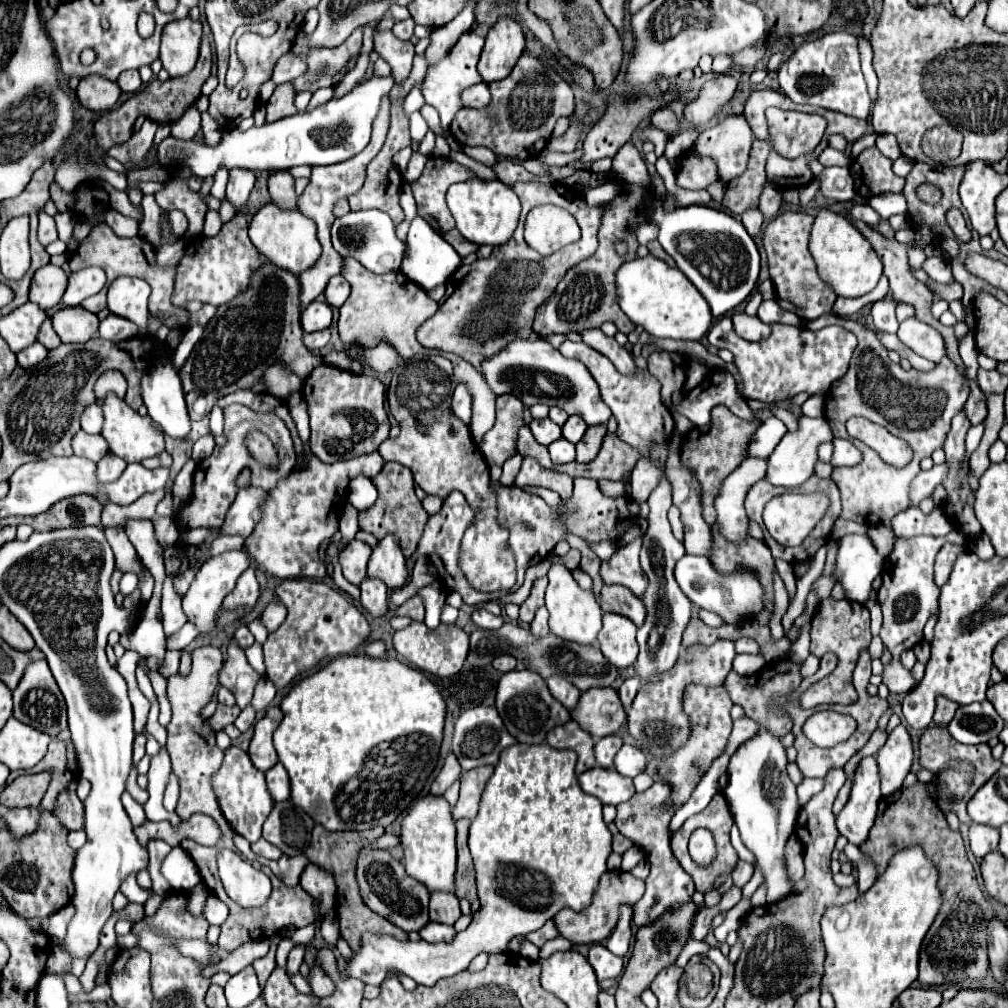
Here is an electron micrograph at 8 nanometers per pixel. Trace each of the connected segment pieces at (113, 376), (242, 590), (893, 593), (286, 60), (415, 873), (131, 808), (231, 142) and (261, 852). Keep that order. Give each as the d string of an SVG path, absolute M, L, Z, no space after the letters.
M107 371L103 373L97 383L95 383L95 395L97 395L97 405L103 405L107 393L115 393L119 399L125 397L127 391L127 381L119 371Z
M251 563L251 567L239 577L239 583L235 585L235 589L223 599L223 607L225 609L233 609L239 605L253 605L259 599L259 585L255 579L255 563Z
M951 531L947 537L929 537L929 535L919 535L919 537L909 537L909 539L897 539L895 541L895 549L889 555L889 567L885 567L883 573L883 585L879 589L877 595L877 603L883 609L883 627L881 627L881 639L883 643L889 647L891 651L891 663L883 667L883 683L889 687L891 693L903 693L909 691L915 686L915 681L909 671L903 667L901 663L901 653L903 649L909 649L913 645L917 645L923 639L923 627L927 623L927 619L937 611L937 599L939 599L939 587L933 581L933 565L935 565L935 555L939 553L941 545L949 541L949 543L965 543L965 535L961 535L961 531Z
M289 51L289 53L281 55L279 61L275 63L271 81L273 81L275 85L281 85L283 81L291 81L291 79L303 75L305 69L307 69L305 61L303 61L299 55L293 55L293 51Z
M427 795L421 797L401 821L403 861L407 875L427 885L429 891L453 891L453 875L455 875L455 821L451 817L451 807L445 797Z
M127 791L123 793L121 801L123 801L123 807L125 807L125 811L127 815L129 815L129 819L131 819L131 823L133 823L133 825L139 825L139 823L143 823L143 821L145 821L143 807L141 807L137 801L133 801L133 797L131 797Z
M371 75L369 79L359 81L343 97L333 97L325 105L283 117L275 123L265 123L261 127L251 127L241 131L239 127L223 131L217 145L207 145L199 141L183 141L167 137L159 145L159 163L163 167L189 169L193 175L205 179L215 175L221 167L225 169L249 169L249 171L279 171L291 169L295 165L333 165L341 163L359 151L363 151L371 139L373 121L379 113L383 97L389 95L395 81L389 77Z
M259 839L257 843L253 843L251 849L253 849L255 855L265 857L265 859L279 859L279 857L283 855L279 847L275 847L273 843L269 843L269 841L265 841L265 839Z

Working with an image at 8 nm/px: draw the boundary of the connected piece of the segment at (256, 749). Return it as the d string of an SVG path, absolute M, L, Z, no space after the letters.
M269 707L265 717L257 721L255 735L249 745L249 757L259 771L269 771L277 763L277 753L273 747L273 733L281 723L283 713L279 707Z

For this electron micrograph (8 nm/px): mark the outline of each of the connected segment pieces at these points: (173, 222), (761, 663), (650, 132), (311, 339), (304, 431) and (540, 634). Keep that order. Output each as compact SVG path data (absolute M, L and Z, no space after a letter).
M171 211L169 213L169 227L171 227L171 233L175 235L175 237L185 237L185 233L187 233L187 227L189 227L189 223L187 223L187 217L181 213L181 211Z
M737 655L735 663L733 663L733 671L737 671L739 675L753 675L757 671L761 671L767 665L767 661L761 655Z
M647 129L641 133L641 139L647 139L655 145L655 155L661 157L665 151L665 143L667 143L667 135L661 129Z
M323 329L323 331L317 331L317 333L305 333L303 341L305 341L307 349L311 349L311 351L323 349L329 343L329 329Z
M295 393L291 395L291 399L287 401L289 405L289 411L291 411L291 417L297 425L297 431L299 431L299 437L303 441L309 439L309 417L307 417L307 407L305 407L305 401L301 397L301 393Z
M539 607L539 611L535 613L535 619L533 623L529 625L529 631L535 639L543 639L549 635L549 625L547 625L547 609L545 607Z

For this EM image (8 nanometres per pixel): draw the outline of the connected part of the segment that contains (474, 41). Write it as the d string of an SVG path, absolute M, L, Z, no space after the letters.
M465 31L459 41L455 43L455 47L443 57L439 59L435 65L431 65L427 69L427 75L425 75L425 81L423 81L423 97L429 105L433 105L437 111L439 111L439 117L441 117L441 123L443 127L449 127L451 119L455 117L455 113L459 109L463 109L463 101L461 101L461 93L471 87L471 85L477 85L481 83L481 75L477 73L477 61L479 61L479 53L483 49L483 37L473 33L473 31Z

